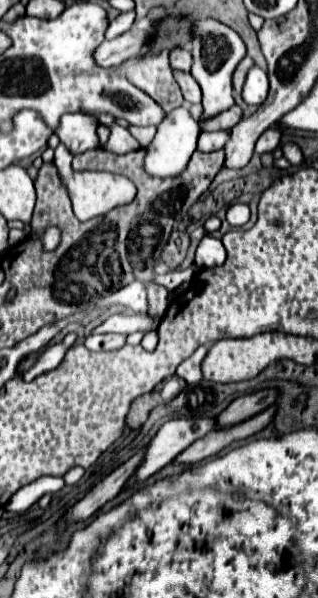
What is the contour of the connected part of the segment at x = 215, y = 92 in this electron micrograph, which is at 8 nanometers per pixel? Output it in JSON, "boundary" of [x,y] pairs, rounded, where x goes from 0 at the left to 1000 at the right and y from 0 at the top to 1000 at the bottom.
{"boundary":[[[645,28],[645,32],[613,32],[607,35],[607,52],[601,52],[601,92],[607,92],[607,109],[601,109],[601,125],[619,132],[626,145],[638,149],[638,182],[645,196],[682,192],[726,179],[733,169],[733,142],[726,142],[726,125],[752,102],[770,95],[770,72],[764,65],[708,38]]]}

